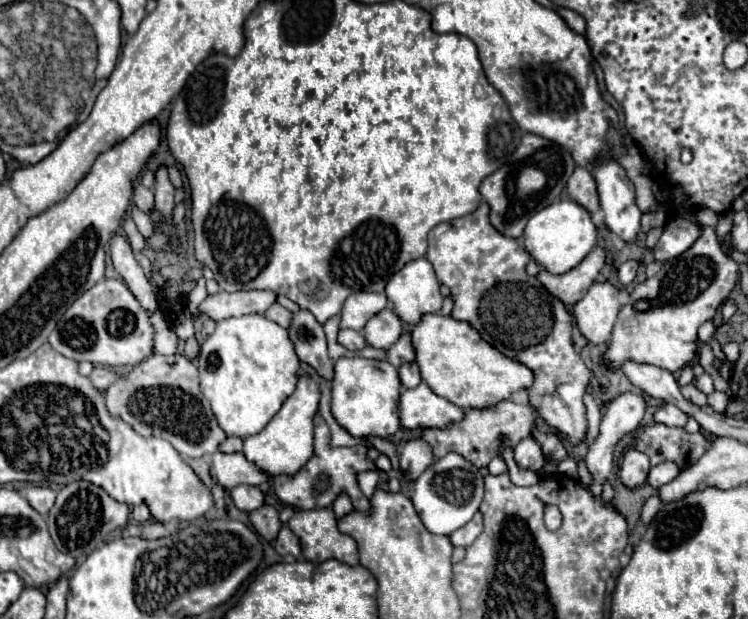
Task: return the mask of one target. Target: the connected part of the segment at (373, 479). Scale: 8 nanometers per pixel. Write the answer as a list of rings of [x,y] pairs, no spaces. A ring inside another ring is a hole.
[[[368,470],[368,472],[360,472],[358,476],[358,484],[360,484],[360,492],[370,498],[376,490],[376,484],[378,484],[378,470]]]

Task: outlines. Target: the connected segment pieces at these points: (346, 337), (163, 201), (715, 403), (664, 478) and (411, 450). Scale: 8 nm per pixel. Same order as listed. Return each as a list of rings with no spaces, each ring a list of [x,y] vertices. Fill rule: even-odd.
[[[340,330],[338,332],[338,342],[350,352],[358,352],[358,350],[362,350],[366,346],[364,336],[360,332],[356,332],[356,330]]]
[[[160,166],[156,170],[156,182],[154,182],[154,196],[156,196],[156,210],[160,210],[164,216],[170,216],[172,214],[172,208],[174,208],[174,186],[168,178],[168,170],[166,166]]]
[[[712,392],[710,396],[708,396],[708,406],[714,410],[714,412],[724,412],[724,408],[726,408],[726,404],[728,404],[728,396],[726,396],[726,392]]]
[[[672,462],[652,466],[650,474],[648,474],[648,484],[652,484],[654,488],[660,488],[662,484],[668,484],[670,480],[674,480],[680,474],[680,470],[682,468],[678,464],[672,464]]]
[[[412,438],[400,448],[400,466],[406,472],[406,480],[416,480],[434,460],[432,448],[422,438]]]

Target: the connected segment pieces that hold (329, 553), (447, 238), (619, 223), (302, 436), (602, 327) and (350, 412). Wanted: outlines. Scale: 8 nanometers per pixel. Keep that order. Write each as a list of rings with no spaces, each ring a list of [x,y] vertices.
[[[332,508],[298,510],[288,528],[300,538],[302,556],[312,562],[324,562],[336,558],[344,564],[358,564],[358,548],[352,536],[342,534],[336,526],[336,516]]]
[[[482,202],[476,212],[434,226],[428,234],[426,258],[432,262],[438,280],[452,292],[454,308],[450,316],[468,322],[488,344],[534,372],[534,382],[528,388],[530,404],[550,426],[576,444],[584,440],[588,428],[582,396],[590,370],[574,354],[572,316],[536,276],[526,274],[530,254],[520,240],[500,236],[492,228],[488,212],[488,204]]]
[[[614,158],[594,164],[590,170],[598,184],[608,230],[618,234],[626,244],[636,244],[642,212],[634,200],[634,184]]]
[[[300,376],[296,390],[282,404],[280,412],[268,422],[268,426],[244,440],[244,456],[262,468],[270,476],[278,474],[296,474],[312,456],[312,420],[318,412],[320,386],[312,376]]]
[[[596,282],[574,306],[574,318],[588,342],[606,344],[612,336],[618,310],[618,288],[610,282]]]
[[[342,356],[334,362],[332,378],[332,414],[336,422],[356,438],[390,438],[400,426],[398,416],[398,396],[400,396],[400,376],[398,370],[386,360],[368,360],[360,356]]]

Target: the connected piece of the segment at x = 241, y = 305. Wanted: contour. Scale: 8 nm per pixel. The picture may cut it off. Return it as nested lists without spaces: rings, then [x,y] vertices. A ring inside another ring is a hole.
[[[248,290],[248,292],[218,292],[206,296],[198,306],[200,316],[212,318],[214,322],[244,316],[244,314],[262,314],[270,304],[274,304],[276,294],[270,290]]]

